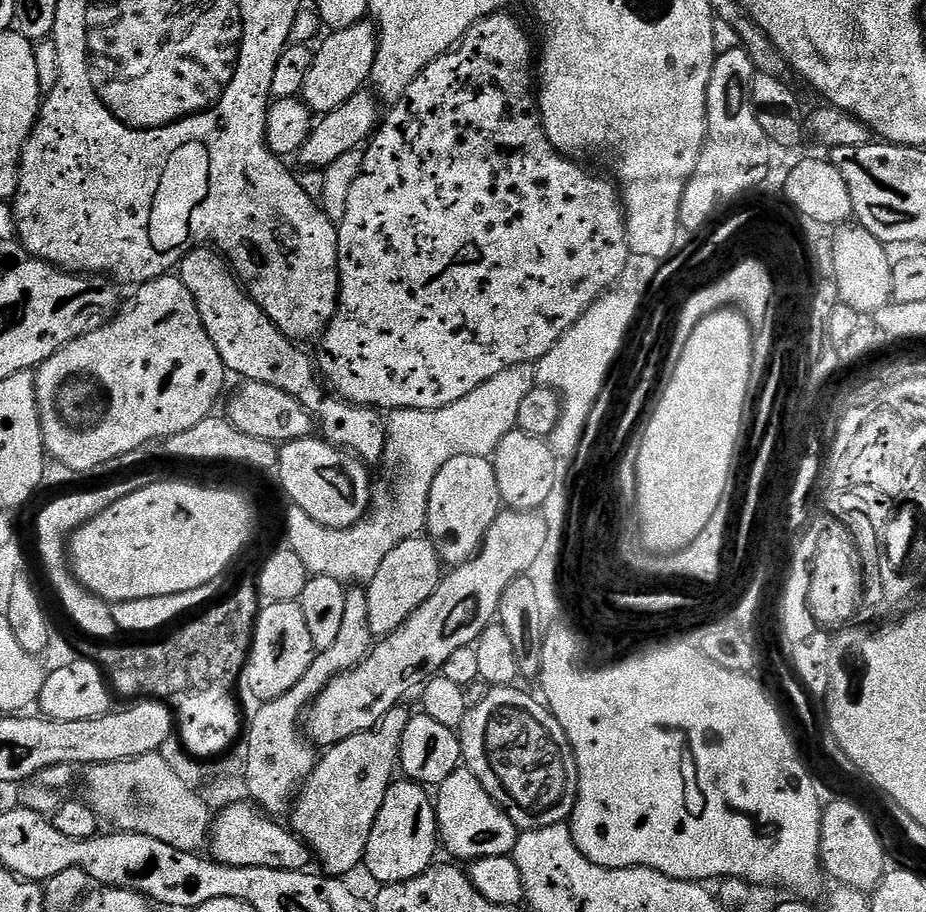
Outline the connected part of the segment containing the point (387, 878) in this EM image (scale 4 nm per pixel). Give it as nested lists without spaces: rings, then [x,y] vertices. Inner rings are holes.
[[[407,778],[397,779],[382,798],[382,810],[374,818],[370,842],[366,842],[363,867],[377,880],[377,885],[410,882],[433,867],[438,852],[438,829],[434,796],[425,785]],[[433,859],[433,860],[432,860]]]

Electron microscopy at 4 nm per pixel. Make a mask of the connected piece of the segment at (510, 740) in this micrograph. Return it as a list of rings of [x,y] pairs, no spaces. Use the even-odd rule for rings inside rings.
[[[520,686],[506,688],[489,687],[488,693],[468,709],[462,726],[458,729],[460,755],[463,767],[468,768],[482,782],[486,794],[505,814],[516,823],[517,829],[529,832],[546,826],[565,823],[576,805],[578,776],[576,757],[568,744],[562,726],[554,718],[547,704],[536,700]]]

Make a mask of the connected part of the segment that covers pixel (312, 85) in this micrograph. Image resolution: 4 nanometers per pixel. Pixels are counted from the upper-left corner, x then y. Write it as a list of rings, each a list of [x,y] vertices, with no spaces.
[[[371,19],[359,20],[346,30],[328,32],[315,49],[310,74],[306,74],[302,99],[314,114],[327,114],[338,110],[354,94],[358,94],[371,81],[376,61],[376,37],[378,29]]]

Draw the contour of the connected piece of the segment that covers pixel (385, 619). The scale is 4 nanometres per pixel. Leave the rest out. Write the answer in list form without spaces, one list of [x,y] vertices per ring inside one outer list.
[[[423,535],[400,542],[382,561],[372,581],[366,584],[368,601],[370,602],[370,630],[373,637],[389,636],[422,602],[429,600],[442,579],[442,561],[436,545]]]

